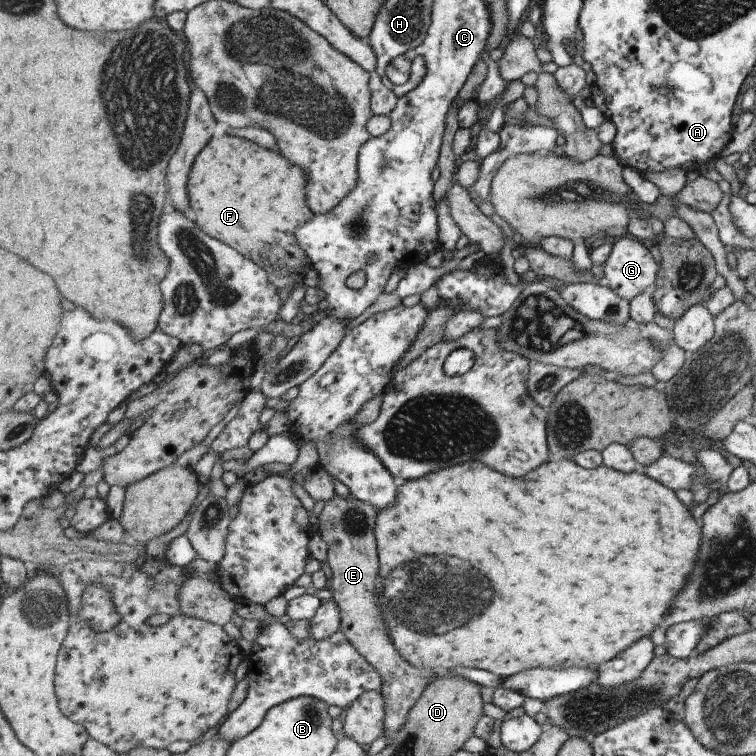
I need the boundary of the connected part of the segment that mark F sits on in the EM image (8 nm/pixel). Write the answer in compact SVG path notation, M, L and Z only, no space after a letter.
M227 132L223 136L213 137L197 156L197 162L193 164L189 176L189 194L191 206L197 214L197 224L209 236L215 236L219 242L235 248L237 252L253 260L257 266L261 266L267 272L269 282L280 292L282 288L291 289L299 282L303 284L312 264L295 236L301 226L305 226L317 216L307 204L307 184L309 180L306 172L295 164L289 166L289 160L281 154L249 140L245 140L243 144L243 138L229 136Z

